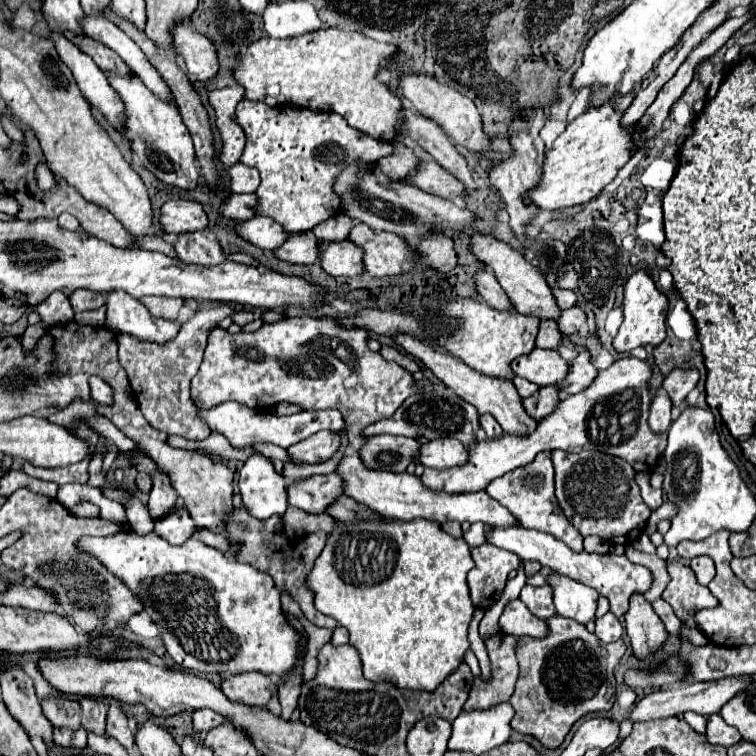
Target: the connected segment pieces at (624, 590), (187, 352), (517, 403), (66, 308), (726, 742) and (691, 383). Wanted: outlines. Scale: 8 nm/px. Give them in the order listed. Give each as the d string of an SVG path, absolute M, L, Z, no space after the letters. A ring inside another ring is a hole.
M494 528L492 532L486 532L486 538L490 544L496 544L498 548L510 550L518 554L522 560L534 560L540 562L542 566L560 572L562 576L568 576L572 580L578 580L586 586L592 586L598 590L598 594L606 596L610 600L610 612L614 612L618 618L622 618L628 610L628 598L632 594L644 594L654 578L652 572L646 566L632 564L626 554L588 554L588 552L572 552L564 542L556 540L554 536L548 536L544 532L528 530L528 528Z
M222 304L222 306L204 306L202 310L196 312L194 318L190 318L186 324L182 324L176 340L166 346L158 344L136 344L132 336L118 336L118 360L120 366L126 370L132 394L136 404L140 406L146 422L156 428L166 432L168 436L176 434L188 440L206 440L210 436L208 426L200 424L196 420L196 408L192 408L190 400L190 380L198 372L198 366L202 362L202 354L206 348L206 338L212 330L212 326L220 324L226 316L232 316L236 308Z
M398 334L398 336L396 336L396 342L398 342L408 354L412 354L412 356L418 358L418 360L422 360L448 388L452 388L462 400L466 400L468 404L472 404L480 414L492 414L506 434L528 436L528 434L532 434L532 432L536 430L538 420L534 420L534 418L530 418L530 416L526 414L524 404L522 404L522 398L520 398L518 390L514 388L514 384L512 384L510 380L496 380L496 378L484 376L484 374L476 372L474 368L468 368L464 362L454 360L452 356L442 354L442 352L434 350L432 346L424 344L422 340L412 338L412 336L408 336L408 334Z
M52 292L48 296L48 300L40 302L34 306L34 312L40 314L42 322L46 326L58 326L58 324L68 324L74 320L74 310L72 304L68 300L68 296L64 296L62 292Z
M712 714L708 718L708 728L706 728L706 736L708 736L708 742L710 744L718 744L718 746L734 746L738 744L742 738L740 738L740 732L732 726L728 726L720 714Z
M676 366L664 378L662 386L668 392L670 400L674 402L674 406L678 406L688 396L688 392L696 386L696 382L698 382L698 370L694 366Z

